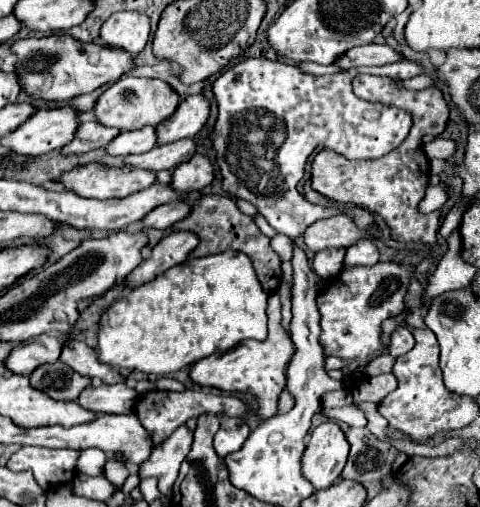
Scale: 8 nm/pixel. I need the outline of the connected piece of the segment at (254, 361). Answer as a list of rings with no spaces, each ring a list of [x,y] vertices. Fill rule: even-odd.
[[[277,293],[269,297],[267,315],[269,315],[269,335],[265,341],[249,339],[221,355],[203,357],[203,361],[195,361],[193,365],[189,365],[189,377],[199,385],[221,389],[221,391],[253,393],[259,401],[257,417],[261,419],[269,419],[277,415],[277,399],[285,387],[285,365],[289,365],[289,357],[293,355],[293,341],[281,327],[281,299]]]

